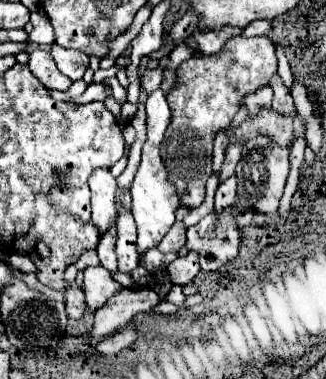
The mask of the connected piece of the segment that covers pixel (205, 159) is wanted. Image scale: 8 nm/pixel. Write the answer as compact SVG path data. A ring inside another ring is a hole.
M235 36L217 54L181 62L177 68L177 84L169 92L169 108L173 116L163 138L165 144L161 144L161 156L169 180L177 186L181 204L195 208L205 200L215 134L229 128L243 98L267 84L277 67L275 47L267 36Z

